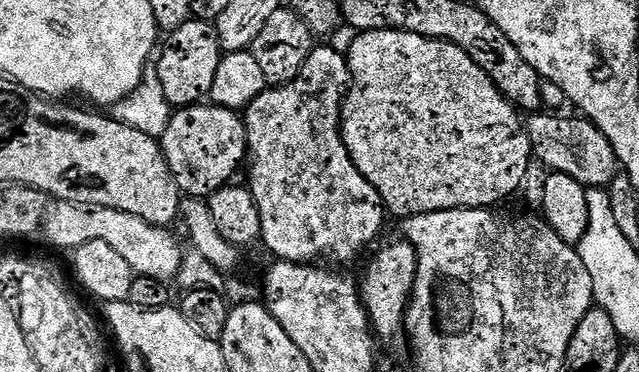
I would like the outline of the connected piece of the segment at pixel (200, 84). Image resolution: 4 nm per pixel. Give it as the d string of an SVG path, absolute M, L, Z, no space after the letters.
M189 19L186 23L182 23L182 27L178 27L173 33L167 34L166 40L168 42L165 45L163 42L154 61L158 67L158 80L162 83L162 92L165 93L166 99L173 107L201 104L211 94L214 87L214 75L218 75L218 63L222 56L220 36L215 24L211 21Z

